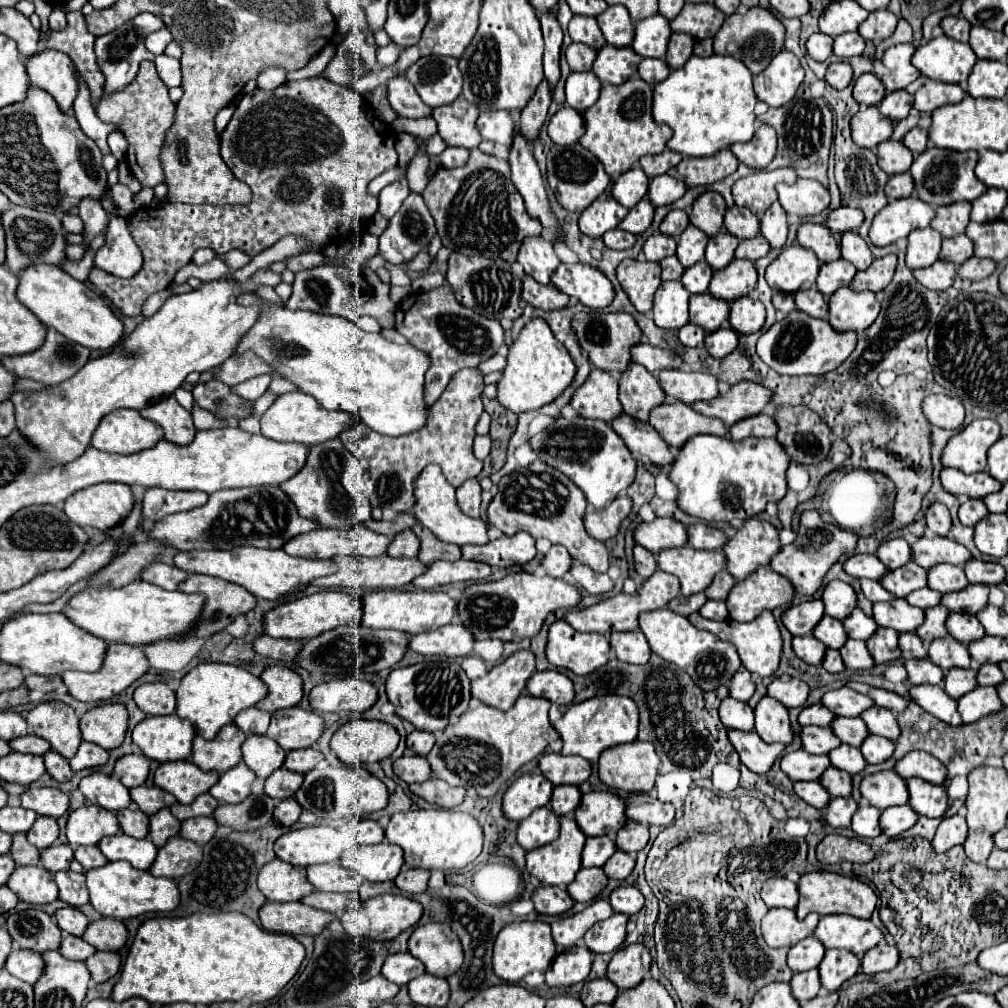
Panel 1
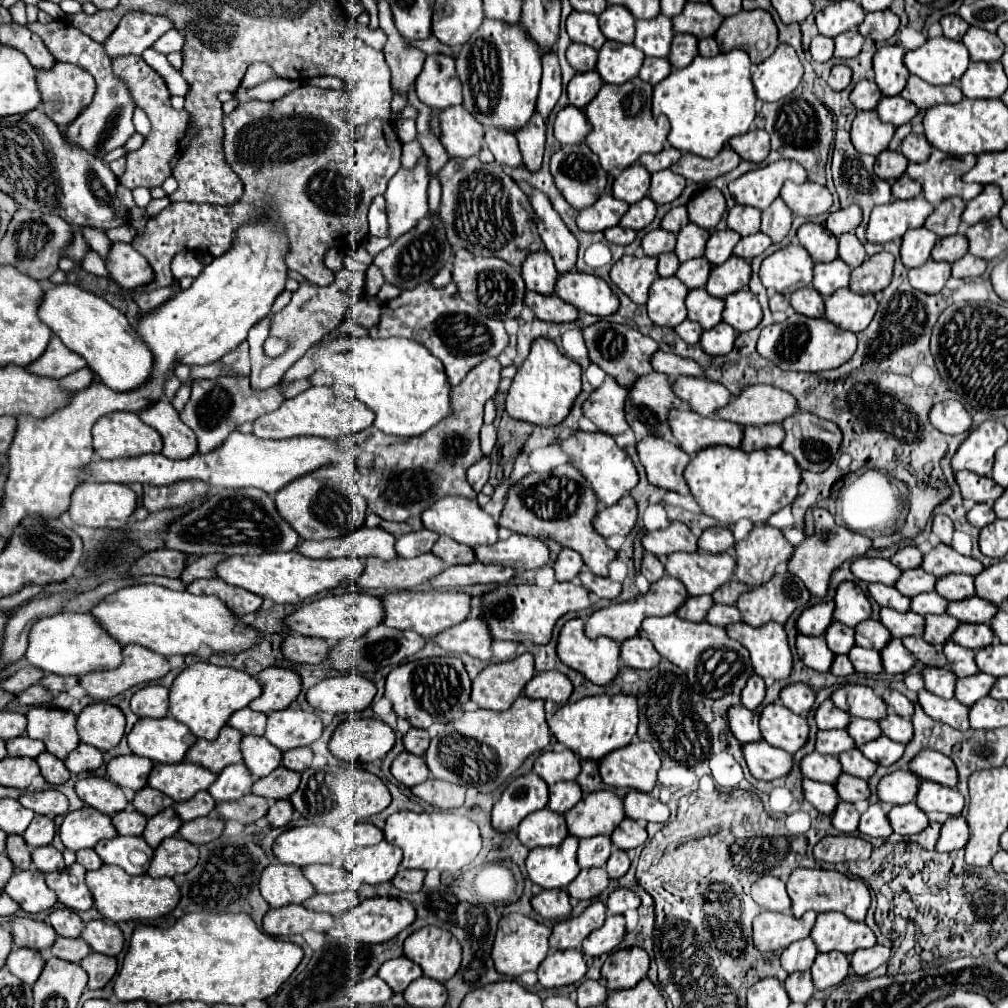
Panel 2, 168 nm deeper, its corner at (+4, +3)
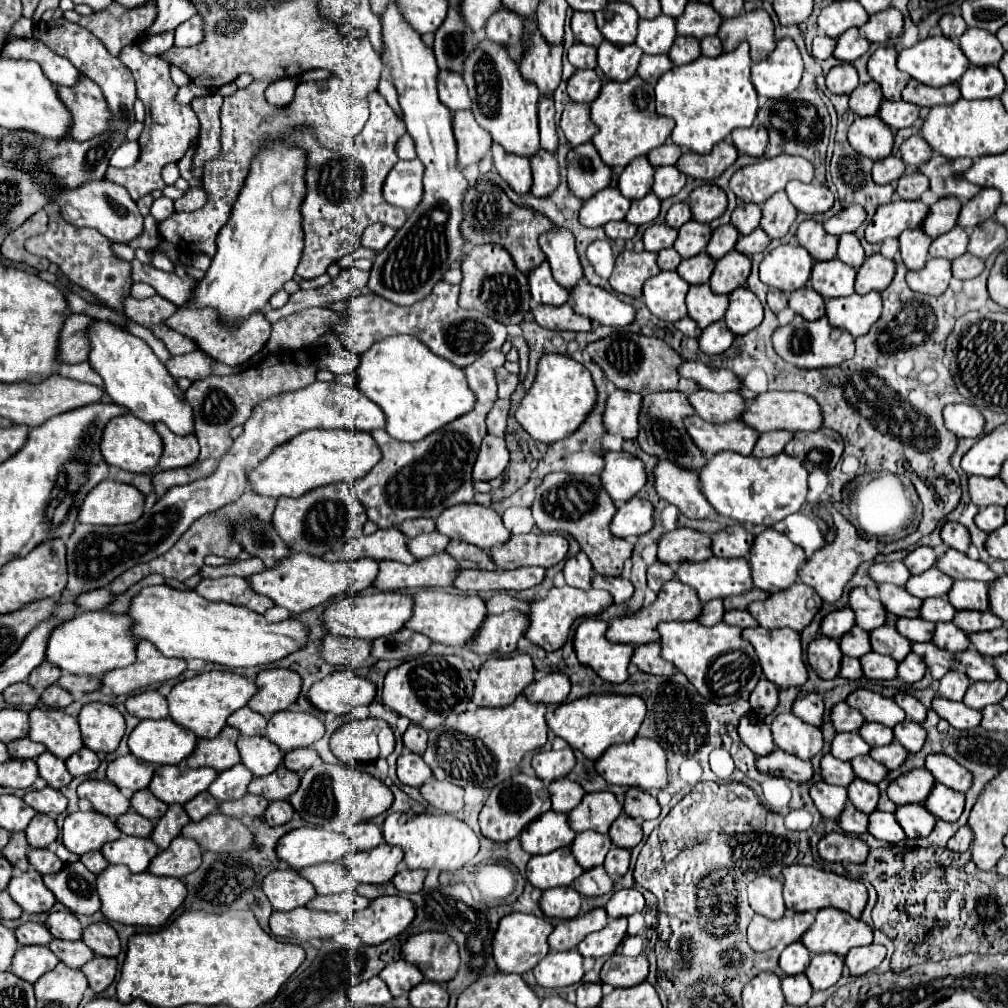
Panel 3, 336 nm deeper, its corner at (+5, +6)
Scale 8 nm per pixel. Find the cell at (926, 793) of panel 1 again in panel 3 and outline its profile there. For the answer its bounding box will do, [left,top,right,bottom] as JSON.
[924,781,964,821]

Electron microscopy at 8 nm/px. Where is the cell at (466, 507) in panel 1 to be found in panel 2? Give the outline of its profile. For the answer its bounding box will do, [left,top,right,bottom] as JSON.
[467,456,491,492]

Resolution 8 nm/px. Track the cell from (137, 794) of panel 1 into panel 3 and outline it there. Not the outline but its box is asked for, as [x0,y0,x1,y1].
[130,789,168,821]

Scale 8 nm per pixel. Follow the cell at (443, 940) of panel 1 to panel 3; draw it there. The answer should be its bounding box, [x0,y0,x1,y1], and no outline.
[402,931,460,983]

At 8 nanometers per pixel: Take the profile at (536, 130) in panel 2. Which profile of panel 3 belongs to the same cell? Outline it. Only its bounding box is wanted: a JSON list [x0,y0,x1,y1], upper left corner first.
[530,149,560,197]

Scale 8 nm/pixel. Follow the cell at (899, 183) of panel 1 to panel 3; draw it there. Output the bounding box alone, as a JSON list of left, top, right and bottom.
[898,173,928,199]

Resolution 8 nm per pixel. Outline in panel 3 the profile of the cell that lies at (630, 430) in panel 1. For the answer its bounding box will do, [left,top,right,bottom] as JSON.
[654,459,714,519]

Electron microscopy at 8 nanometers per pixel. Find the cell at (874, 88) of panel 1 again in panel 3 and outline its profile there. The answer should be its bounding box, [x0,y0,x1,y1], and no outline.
[850,81,882,117]

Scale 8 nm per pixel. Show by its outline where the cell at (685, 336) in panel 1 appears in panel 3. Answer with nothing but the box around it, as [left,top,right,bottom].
[676,317,702,337]

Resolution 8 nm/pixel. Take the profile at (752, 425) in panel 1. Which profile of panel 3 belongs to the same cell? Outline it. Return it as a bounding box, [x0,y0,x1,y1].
[754,431,792,457]

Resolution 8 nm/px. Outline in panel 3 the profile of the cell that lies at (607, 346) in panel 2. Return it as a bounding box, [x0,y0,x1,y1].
[586,331,698,395]

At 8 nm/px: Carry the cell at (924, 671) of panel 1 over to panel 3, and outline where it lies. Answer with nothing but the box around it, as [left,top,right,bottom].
[938,671,970,701]

